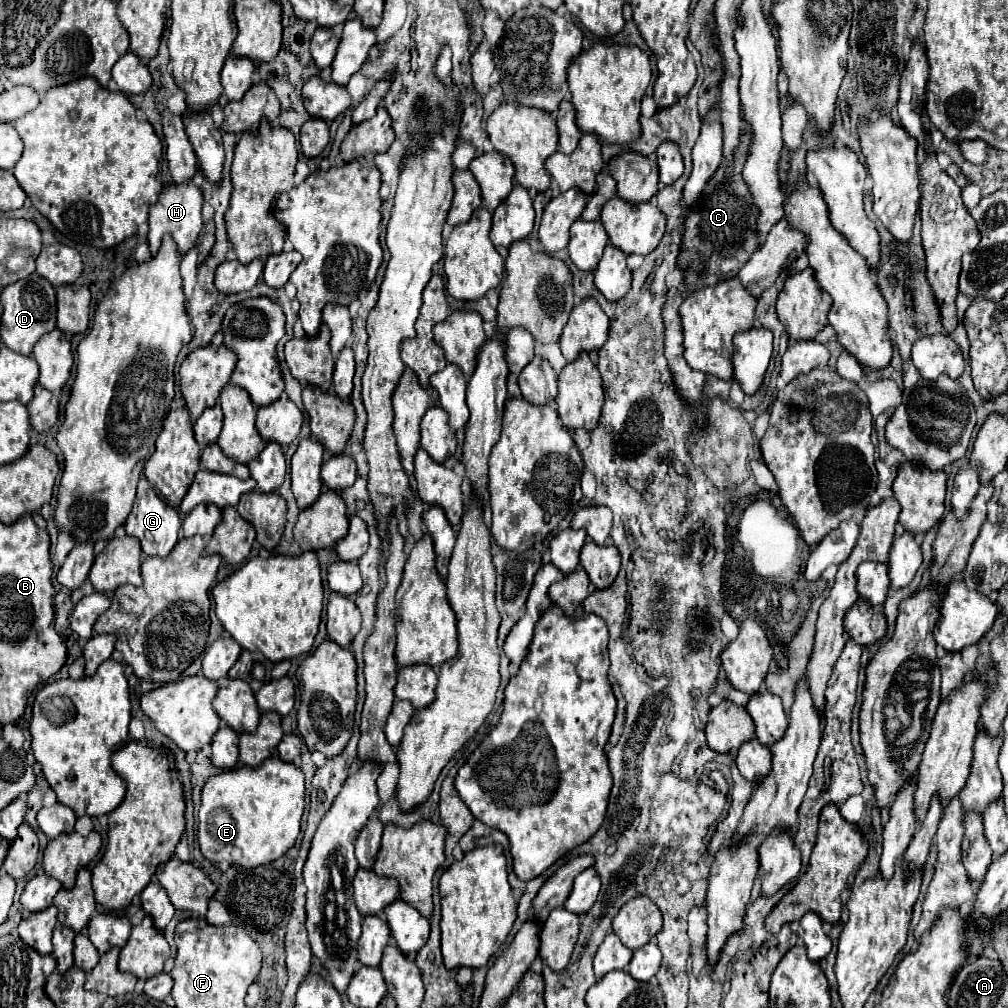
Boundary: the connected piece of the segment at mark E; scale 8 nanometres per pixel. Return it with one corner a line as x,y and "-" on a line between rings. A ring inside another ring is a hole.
284,735
278,743
284,761
272,755
260,767
234,767
206,781
198,817
198,843
206,859
258,867
280,859
296,843
304,813
304,773
290,761
300,755
300,747
298,735

